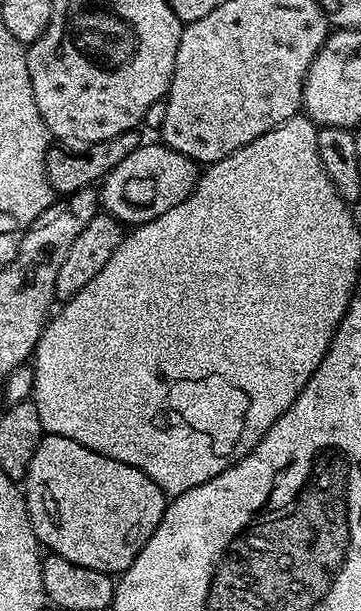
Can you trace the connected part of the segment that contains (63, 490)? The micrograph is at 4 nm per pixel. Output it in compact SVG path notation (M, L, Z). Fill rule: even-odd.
M45 434L44 439L38 444L38 448L34 452L34 460L30 460L30 468L22 483L22 489L24 501L28 503L30 524L36 533L37 542L45 551L70 560L70 564L82 564L82 568L94 568L98 572L106 572L113 576L123 574L126 568L130 568L134 556L138 556L138 552L142 552L146 540L150 540L154 528L158 528L166 505L166 496L162 492L162 488L158 488L158 484L154 484L154 480L150 480L150 476L146 476L138 468L130 468L130 464L110 460L110 456L102 456L90 448L82 448L82 444L76 443L75 440L66 440L66 436L54 436L53 434Z

